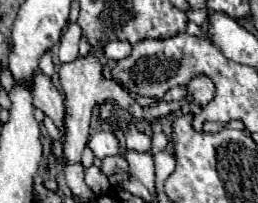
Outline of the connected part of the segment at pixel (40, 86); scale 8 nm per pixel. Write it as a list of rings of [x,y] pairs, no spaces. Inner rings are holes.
[[[38,71],[34,77],[32,97],[34,97],[34,107],[42,109],[44,115],[48,115],[54,121],[56,129],[60,131],[60,137],[64,137],[66,135],[66,129],[64,129],[64,117],[66,117],[64,97],[42,71]]]

